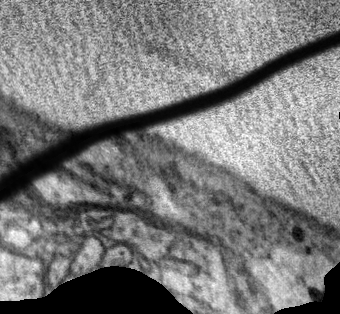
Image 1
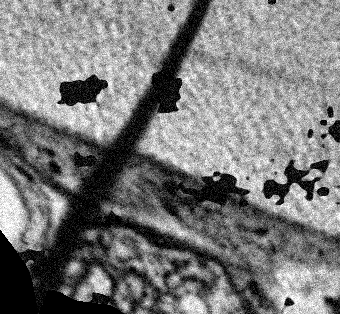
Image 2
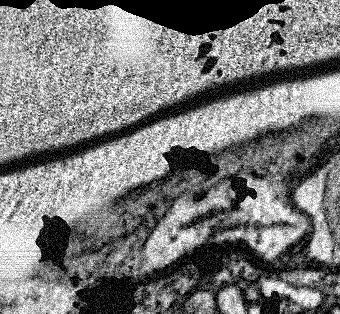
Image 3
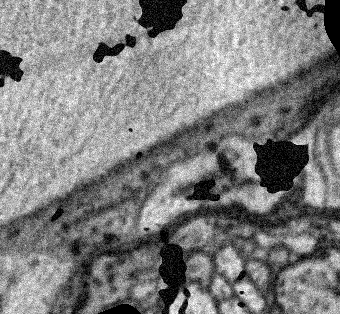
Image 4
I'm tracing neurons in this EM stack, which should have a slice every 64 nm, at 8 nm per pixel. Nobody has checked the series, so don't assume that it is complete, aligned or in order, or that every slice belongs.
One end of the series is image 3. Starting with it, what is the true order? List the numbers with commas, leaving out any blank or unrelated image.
3, 4, 1, 2

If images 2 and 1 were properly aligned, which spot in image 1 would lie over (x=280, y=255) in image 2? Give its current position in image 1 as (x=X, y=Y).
(x=271, y=241)

